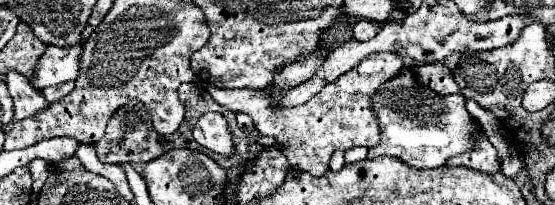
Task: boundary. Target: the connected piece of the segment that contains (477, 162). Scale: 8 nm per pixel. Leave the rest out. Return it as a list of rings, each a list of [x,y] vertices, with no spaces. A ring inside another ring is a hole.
[[[480,133],[480,141],[476,141],[476,149],[470,153],[462,153],[456,155],[452,159],[448,159],[444,163],[446,167],[456,167],[456,165],[464,165],[488,175],[494,175],[500,171],[500,163],[498,163],[498,155],[495,147]]]

